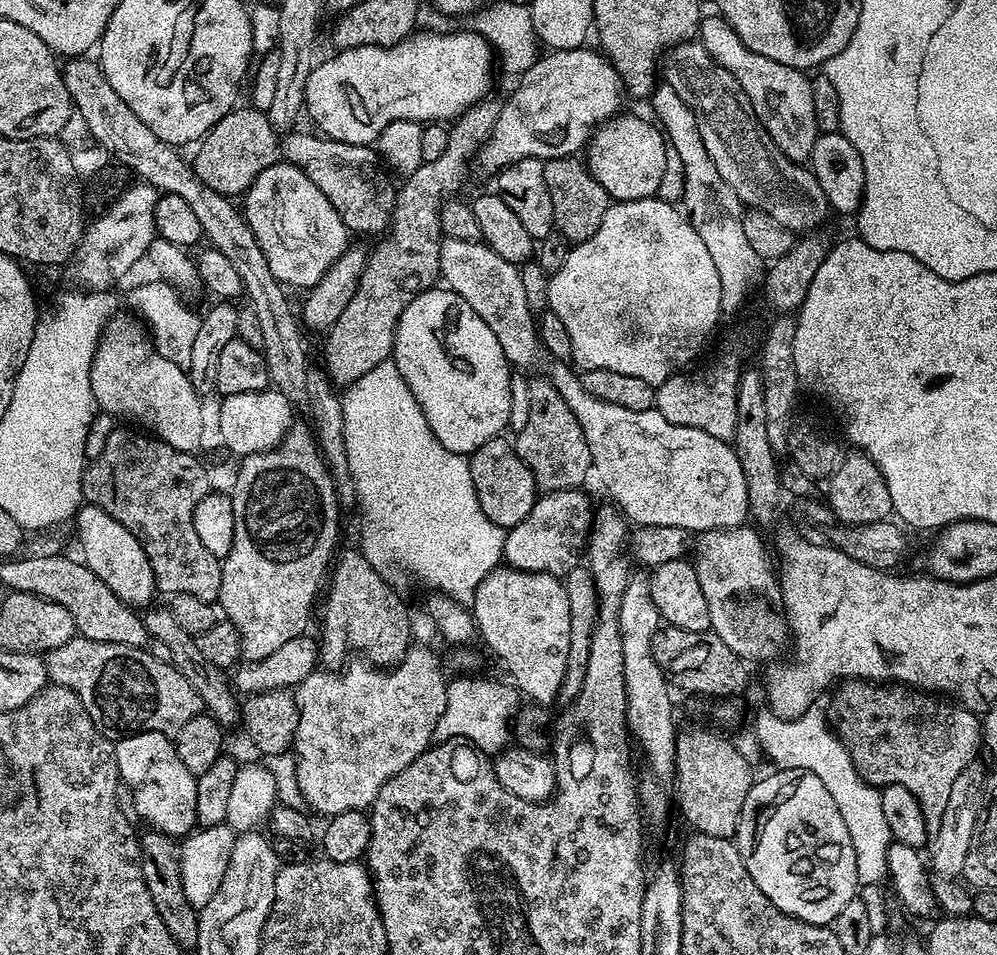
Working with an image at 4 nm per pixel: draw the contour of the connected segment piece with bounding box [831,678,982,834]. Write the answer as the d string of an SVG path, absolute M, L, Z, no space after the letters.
M855 678L845 679L840 686L832 700L831 719L834 721L836 735L846 746L857 769L868 768L867 779L881 790L891 784L906 786L906 790L910 790L910 794L918 798L918 806L922 806L926 830L929 834L935 834L938 826L942 826L942 813L946 811L946 801L950 799L950 789L954 787L954 781L957 780L958 774L962 774L964 769L975 761L972 759L975 758L976 751L981 751L981 717L958 703L945 702L935 695L915 688L889 687L888 684Z

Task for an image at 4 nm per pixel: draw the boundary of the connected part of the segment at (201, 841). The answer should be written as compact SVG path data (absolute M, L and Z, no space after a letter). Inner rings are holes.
M263 763L248 764L237 767L234 778L234 790L230 790L230 810L227 826L200 828L183 837L180 844L180 873L182 874L182 890L186 890L186 898L197 910L204 908L210 898L218 891L222 878L226 878L226 866L229 865L231 851L238 834L259 829L260 823L271 817L276 807L275 780ZM228 827L232 828L228 828Z

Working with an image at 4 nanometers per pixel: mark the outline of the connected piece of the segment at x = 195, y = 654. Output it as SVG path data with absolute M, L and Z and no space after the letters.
M149 607L143 613L144 625L149 637L155 643L169 648L172 664L180 671L182 678L186 678L186 682L189 682L190 686L197 691L201 705L205 708L205 711L214 717L220 726L225 729L231 730L234 726L239 727L242 722L242 704L229 677L228 680L226 678L227 673L225 669L214 666L214 662L209 662L198 651L196 637L186 634L186 630L182 630L182 626L178 626L178 621L174 619L171 607L156 607Z

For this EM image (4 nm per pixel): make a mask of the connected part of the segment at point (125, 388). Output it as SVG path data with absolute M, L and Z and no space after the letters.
M116 314L104 325L90 370L96 407L117 421L147 430L174 450L195 453L204 440L202 397L194 390L187 371L164 358L141 321L136 320Z

